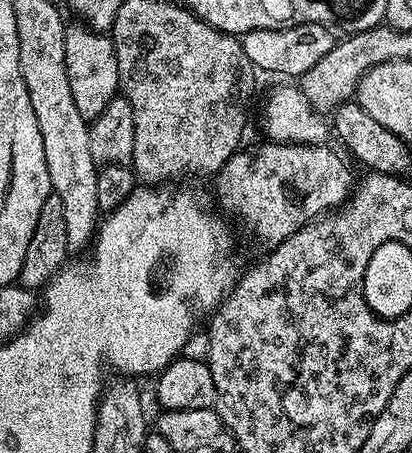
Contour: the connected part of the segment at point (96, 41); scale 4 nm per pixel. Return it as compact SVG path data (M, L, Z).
M84 23L70 24L65 31L65 62L75 107L85 121L92 122L119 93L119 63L115 59L112 36L105 31L90 29Z

